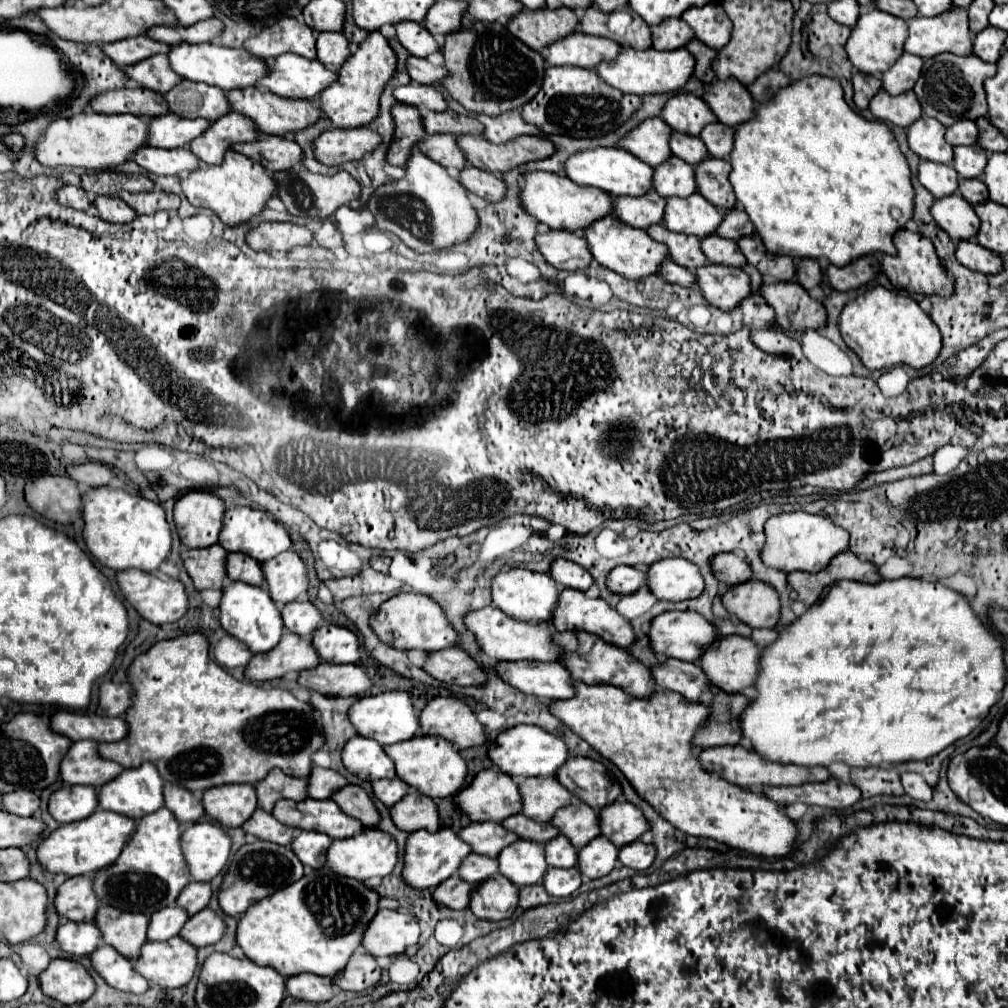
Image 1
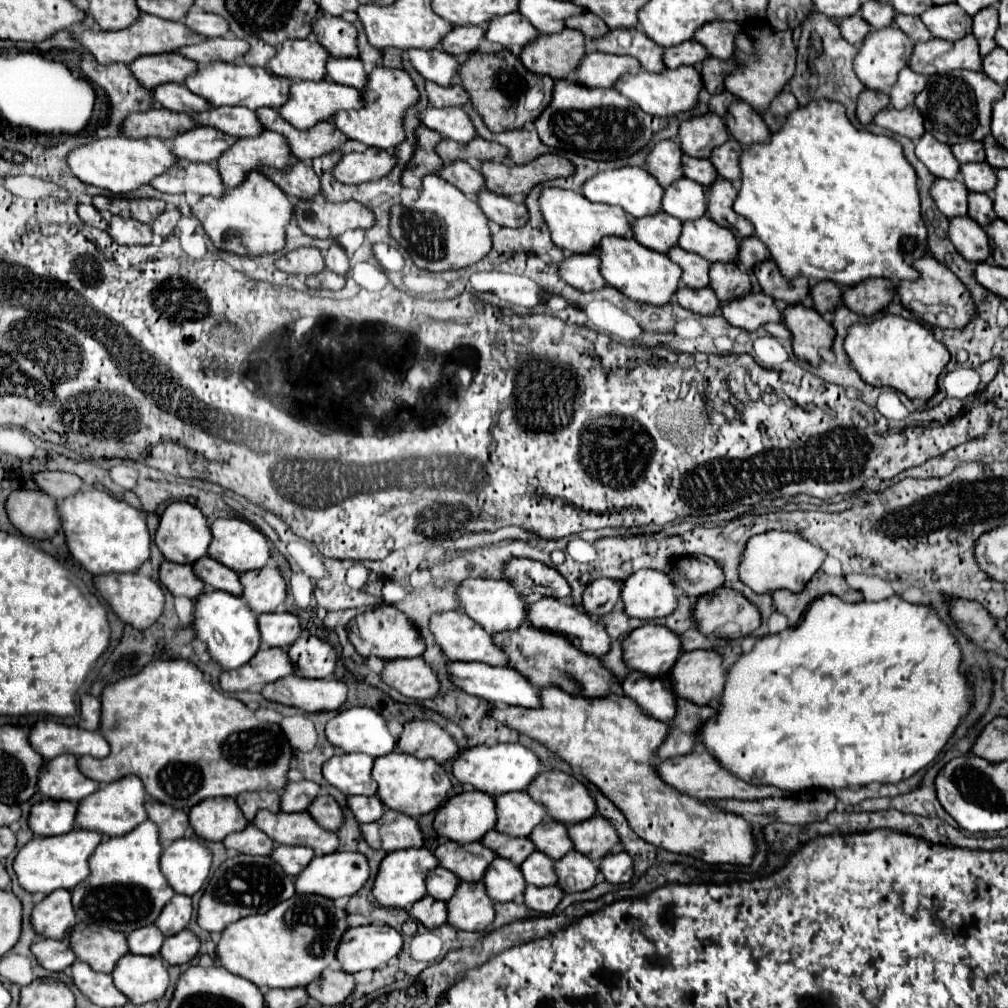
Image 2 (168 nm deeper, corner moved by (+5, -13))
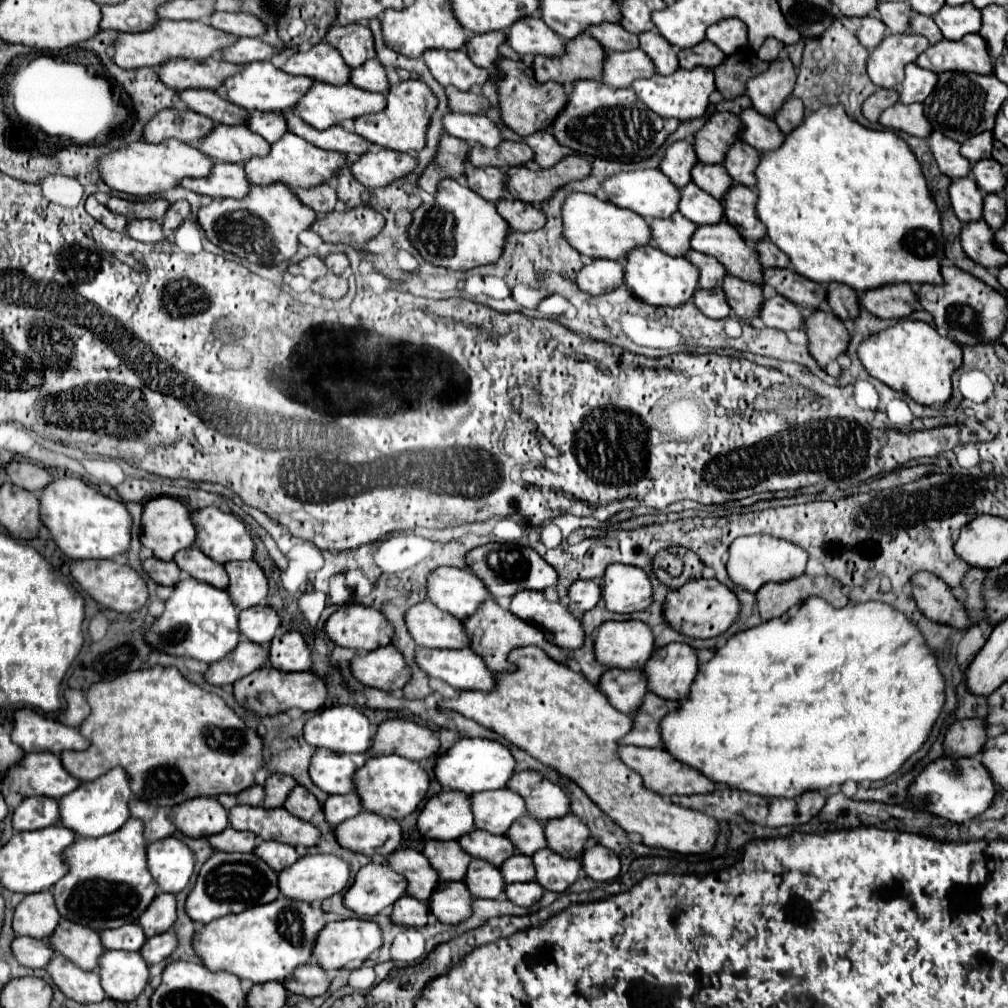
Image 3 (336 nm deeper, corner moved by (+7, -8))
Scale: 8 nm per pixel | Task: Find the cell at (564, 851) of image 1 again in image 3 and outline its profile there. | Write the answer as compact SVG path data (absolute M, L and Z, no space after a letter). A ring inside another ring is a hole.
M516 853L512 859L508 859L508 863L504 863L504 867L500 867L506 883L514 883L514 881L534 881L536 879L536 867L532 863L532 857L528 855L520 855Z

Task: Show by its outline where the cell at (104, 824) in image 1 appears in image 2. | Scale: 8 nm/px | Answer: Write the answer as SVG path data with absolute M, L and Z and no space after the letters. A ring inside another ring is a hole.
M74 828L72 832L66 832L60 836L32 838L28 844L24 844L18 850L18 854L14 858L12 866L14 866L16 878L18 878L20 886L30 894L34 894L34 892L50 894L58 888L72 890L76 884L86 880L86 876L90 874L88 858L100 842L102 842L102 834L82 830L82 828Z

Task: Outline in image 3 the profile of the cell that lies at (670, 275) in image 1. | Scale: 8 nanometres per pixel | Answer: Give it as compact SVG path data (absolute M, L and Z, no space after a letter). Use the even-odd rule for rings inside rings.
M720 287L716 289L698 289L694 295L692 295L692 303L710 319L726 319L728 313L730 313L730 307L724 299L724 291Z

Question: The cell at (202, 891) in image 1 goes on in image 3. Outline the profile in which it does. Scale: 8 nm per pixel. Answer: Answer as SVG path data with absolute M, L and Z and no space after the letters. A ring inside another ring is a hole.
M158 893L152 907L140 915L138 925L144 929L146 937L168 931L176 923L176 897L172 893Z

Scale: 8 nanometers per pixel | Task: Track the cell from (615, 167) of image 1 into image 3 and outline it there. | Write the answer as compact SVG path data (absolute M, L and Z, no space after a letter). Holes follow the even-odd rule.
M638 169L638 171L614 173L602 181L600 193L606 195L610 203L630 209L642 215L644 219L672 215L678 211L678 201L680 201L680 189L668 183L668 179L664 179L664 173L660 169Z

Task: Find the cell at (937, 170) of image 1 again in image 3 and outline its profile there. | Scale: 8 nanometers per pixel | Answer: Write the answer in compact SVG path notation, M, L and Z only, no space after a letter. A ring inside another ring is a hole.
M970 175L954 179L948 187L948 195L950 195L950 205L962 223L980 219L980 203L984 195L976 187L976 181Z

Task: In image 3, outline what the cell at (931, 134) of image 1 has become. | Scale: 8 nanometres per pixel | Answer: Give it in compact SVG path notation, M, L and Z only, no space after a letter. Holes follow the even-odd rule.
M934 131L928 137L928 147L930 147L930 151L938 163L938 169L946 177L958 179L958 177L964 177L970 173L972 163L960 155L960 145L956 141Z

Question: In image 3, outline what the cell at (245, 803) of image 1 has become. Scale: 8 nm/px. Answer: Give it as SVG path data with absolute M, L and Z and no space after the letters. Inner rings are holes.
M194 797L170 809L176 827L192 839L222 833L228 827L228 811L214 797Z

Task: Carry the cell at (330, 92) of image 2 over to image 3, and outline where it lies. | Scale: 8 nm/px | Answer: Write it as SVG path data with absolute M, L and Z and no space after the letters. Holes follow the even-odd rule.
M314 81L314 85L298 99L298 103L294 105L294 111L314 129L324 131L326 127L336 125L338 121L346 121L346 119L356 119L360 115L368 115L368 113L376 113L384 109L384 95L382 93L372 93L372 91L364 91L354 87L352 83L346 85L330 85L330 83L318 83Z

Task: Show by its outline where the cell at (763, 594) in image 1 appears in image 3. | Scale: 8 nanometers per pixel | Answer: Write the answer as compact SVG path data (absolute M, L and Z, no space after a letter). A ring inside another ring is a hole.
M694 579L680 589L668 593L668 603L664 605L668 615L668 625L688 637L712 639L728 631L740 619L740 601L738 597L716 579Z

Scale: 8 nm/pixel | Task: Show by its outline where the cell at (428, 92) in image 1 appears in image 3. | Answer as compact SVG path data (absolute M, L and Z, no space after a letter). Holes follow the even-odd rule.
M446 113L442 117L444 131L466 141L466 143L480 143L484 147L500 145L502 137L496 125L482 113Z

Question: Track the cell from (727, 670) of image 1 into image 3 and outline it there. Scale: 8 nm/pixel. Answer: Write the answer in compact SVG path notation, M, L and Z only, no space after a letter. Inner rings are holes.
M670 643L652 653L644 673L648 675L648 691L664 699L688 697L690 685L700 669L698 653L686 643Z

